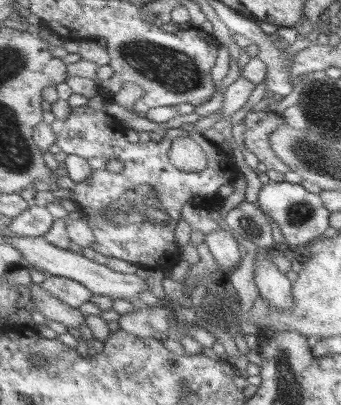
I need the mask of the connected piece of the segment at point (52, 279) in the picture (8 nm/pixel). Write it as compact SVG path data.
M48 275L46 280L38 285L46 289L52 296L57 296L68 306L77 309L88 303L90 298L94 296L94 293L90 292L85 286L66 277Z

